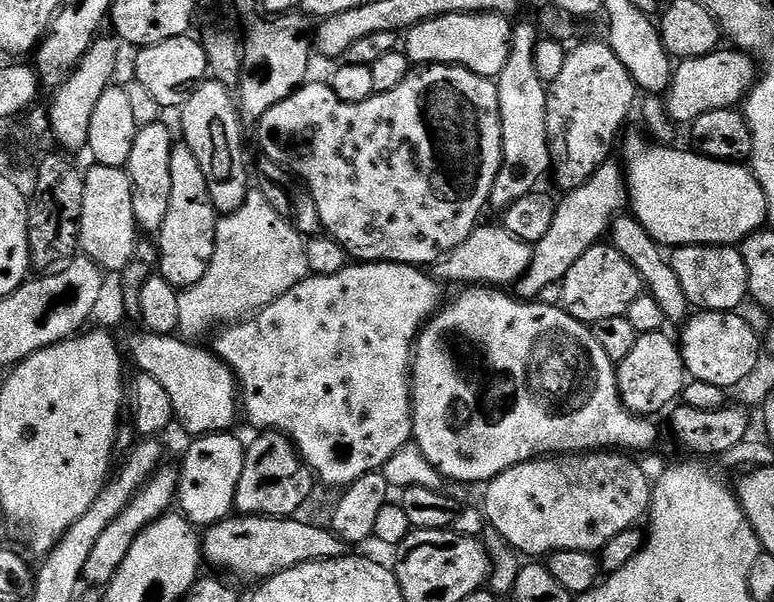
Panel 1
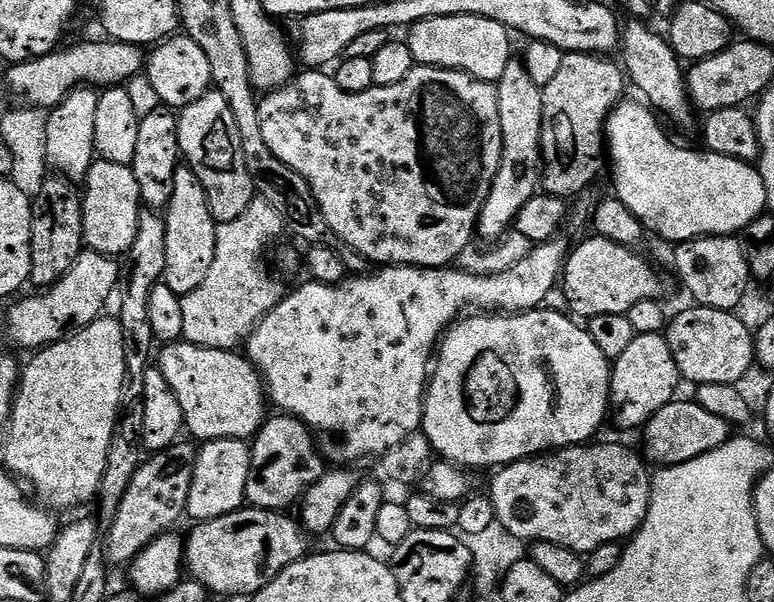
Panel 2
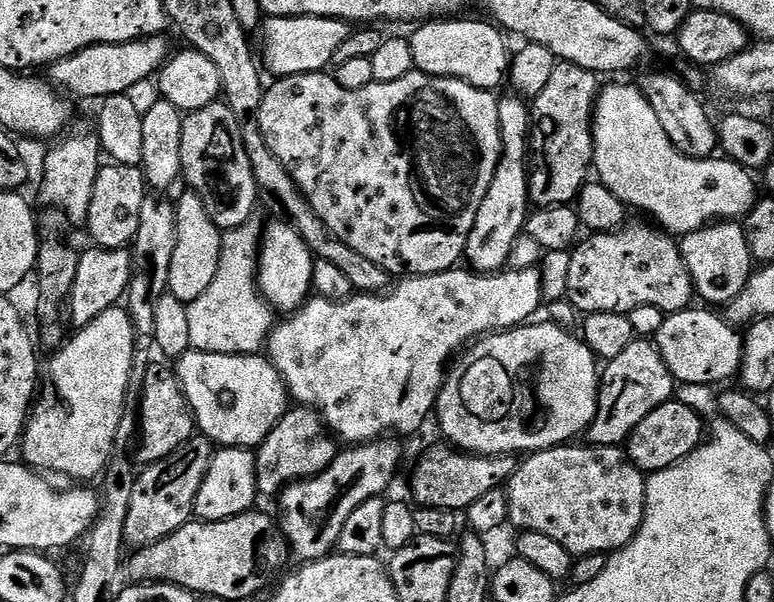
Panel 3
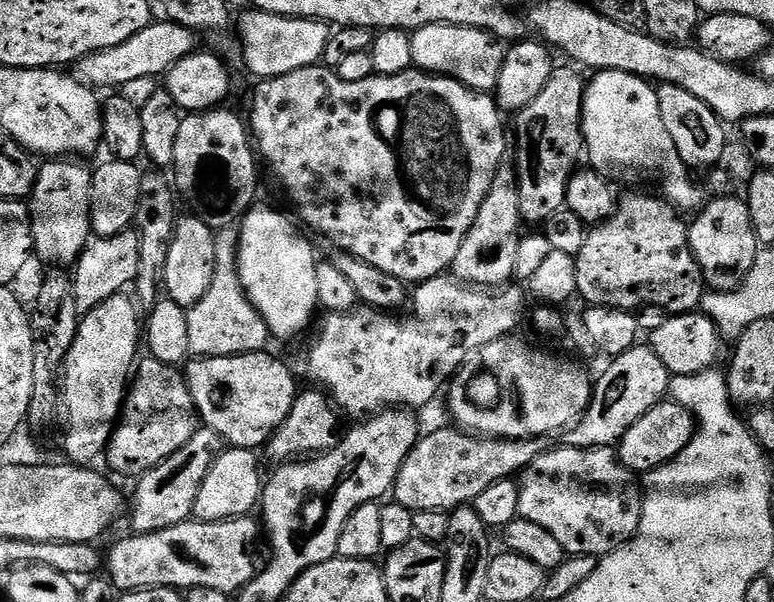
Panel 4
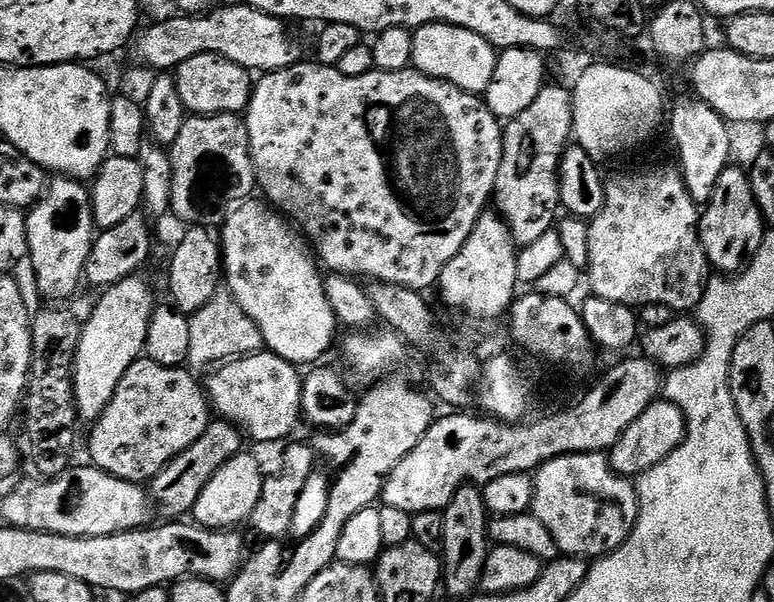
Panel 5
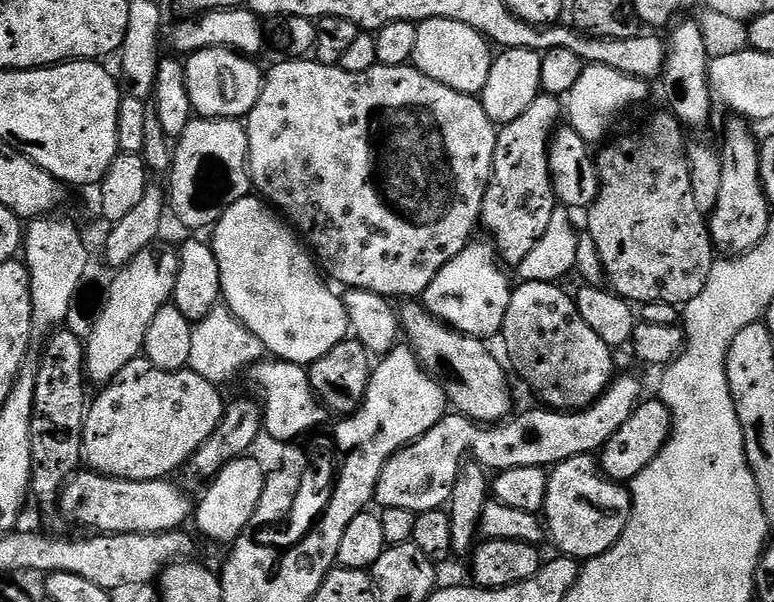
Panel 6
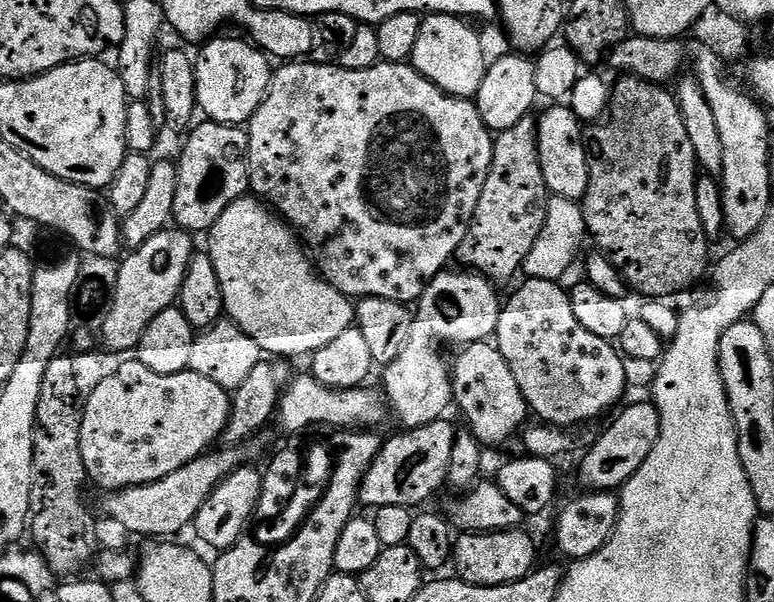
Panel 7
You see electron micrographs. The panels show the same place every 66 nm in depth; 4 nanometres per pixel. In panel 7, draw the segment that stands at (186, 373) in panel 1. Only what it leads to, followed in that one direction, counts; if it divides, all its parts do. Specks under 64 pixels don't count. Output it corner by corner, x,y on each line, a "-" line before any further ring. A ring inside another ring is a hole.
310,374
304,376
297,375
284,391
284,397
280,399
278,409
278,424
288,432
304,432
307,428
312,428
315,424
329,424
332,430
376,430
384,420
384,410
386,412
386,400
379,391
371,392
371,387
363,388
327,388
322,386

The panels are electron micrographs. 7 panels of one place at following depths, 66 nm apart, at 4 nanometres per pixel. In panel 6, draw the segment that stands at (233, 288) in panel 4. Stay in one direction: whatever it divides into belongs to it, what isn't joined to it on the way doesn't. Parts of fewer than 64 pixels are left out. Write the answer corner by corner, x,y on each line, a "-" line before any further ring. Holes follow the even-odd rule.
218,306
206,314
206,318
195,321
190,338
190,358
188,368
194,374
206,378
206,382
225,386
236,375
247,373
254,364
265,359
266,349
262,338
254,334
226,306

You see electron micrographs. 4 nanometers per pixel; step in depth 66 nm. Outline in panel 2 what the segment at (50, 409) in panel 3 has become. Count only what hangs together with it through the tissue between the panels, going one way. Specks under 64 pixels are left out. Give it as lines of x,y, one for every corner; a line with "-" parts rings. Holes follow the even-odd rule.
101,318
95,320
93,324
86,326
80,332
74,333
68,339
59,340
57,344
50,344
46,348
39,349
33,356
36,357
28,365
26,363
23,365
20,382
16,390
16,399
12,401
12,421
8,424
8,440
2,446
2,452
4,452
2,464
13,476
21,481
29,480
44,495
45,501
43,500
43,503
49,509
76,508
79,504
86,503
87,500
95,501
97,499
100,483
102,482
102,474
106,470
106,458
110,454
110,442
116,429
116,415
120,409
122,386
124,385
126,362
128,361
124,327
121,326
119,319
112,318
112,320
107,320
107,318

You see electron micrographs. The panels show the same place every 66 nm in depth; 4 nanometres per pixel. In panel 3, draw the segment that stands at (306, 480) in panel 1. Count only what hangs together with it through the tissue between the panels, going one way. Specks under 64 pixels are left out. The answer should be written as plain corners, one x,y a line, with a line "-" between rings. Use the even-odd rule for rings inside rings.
303,406
289,407
284,417
270,430
270,434
260,447
255,449
256,491
261,497
279,497
290,484
298,480
308,480
311,476
322,474
330,462
334,462
338,444
328,431
320,413
314,408

